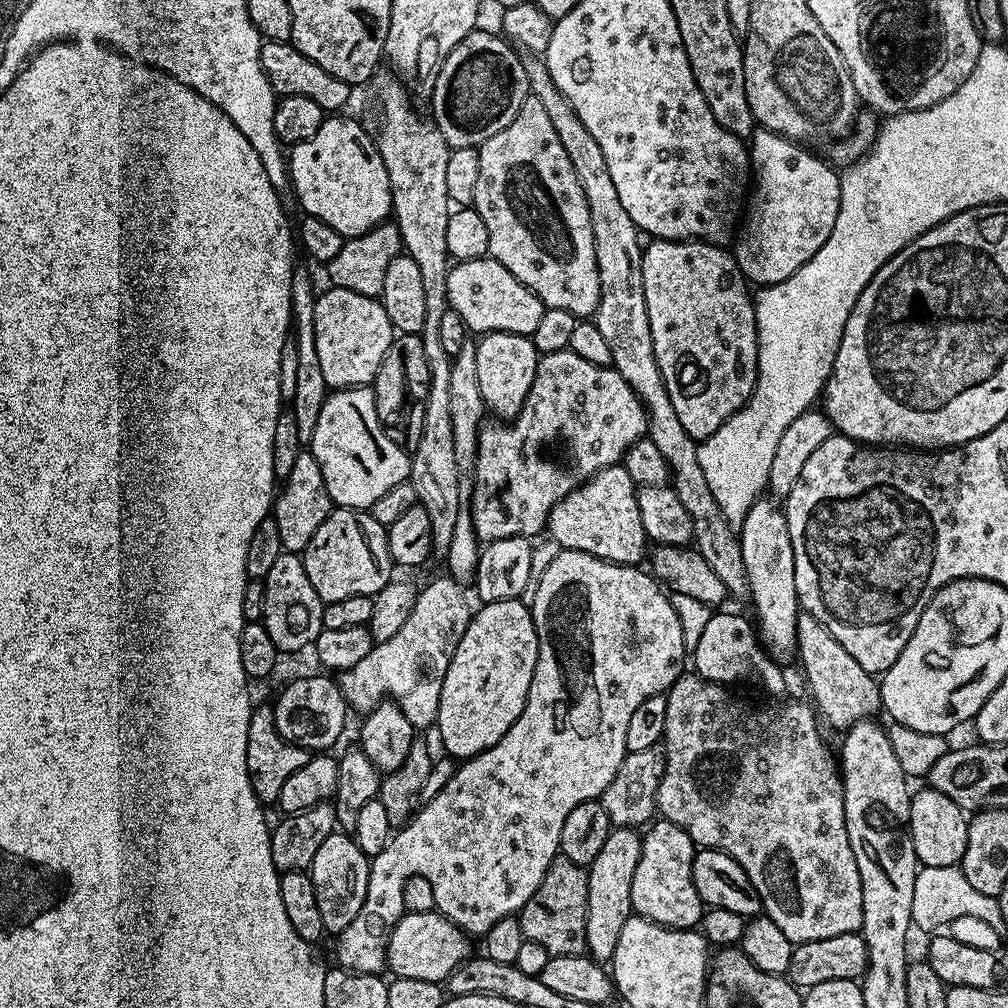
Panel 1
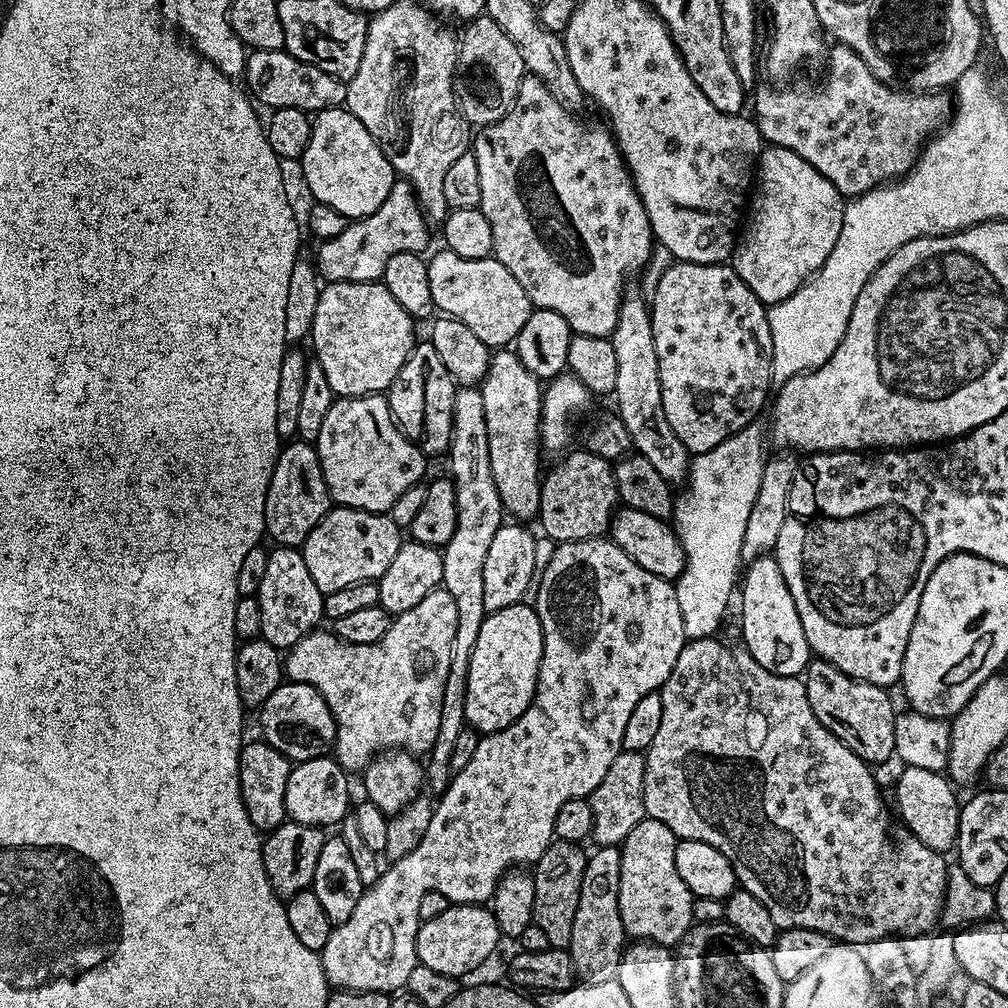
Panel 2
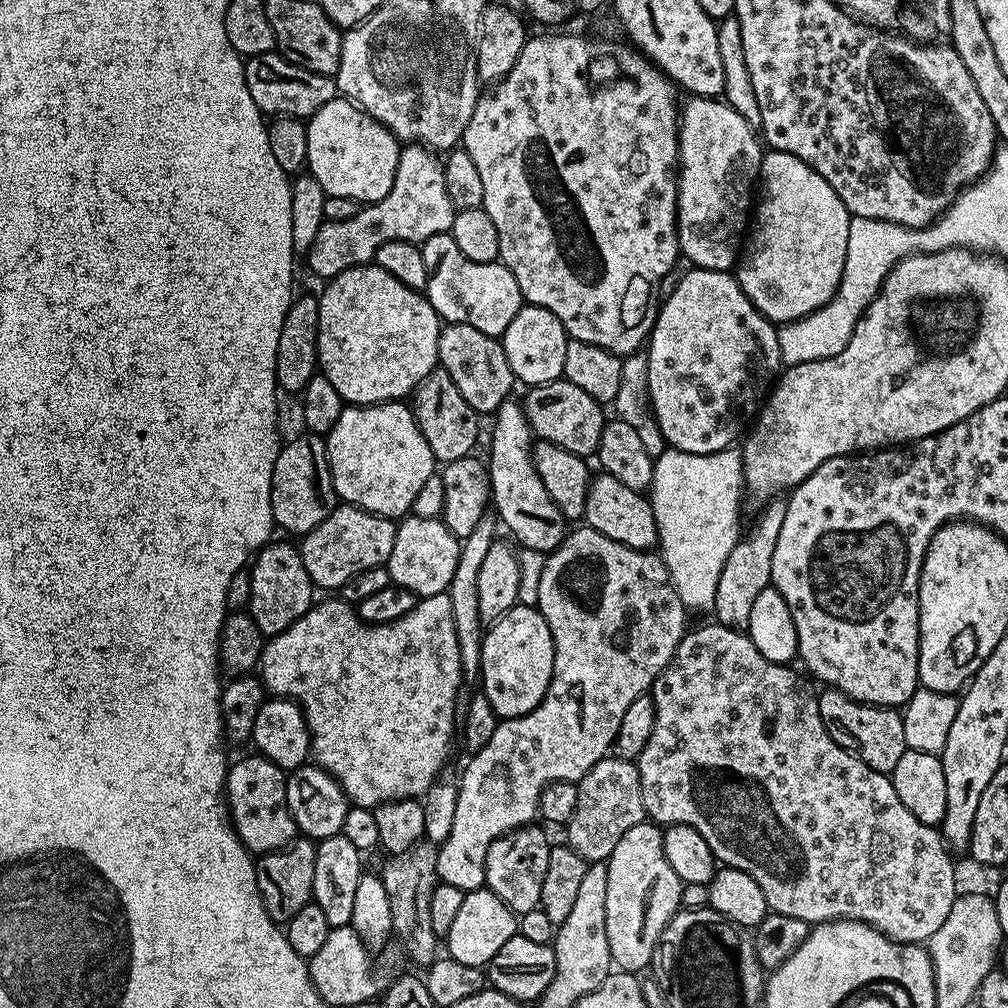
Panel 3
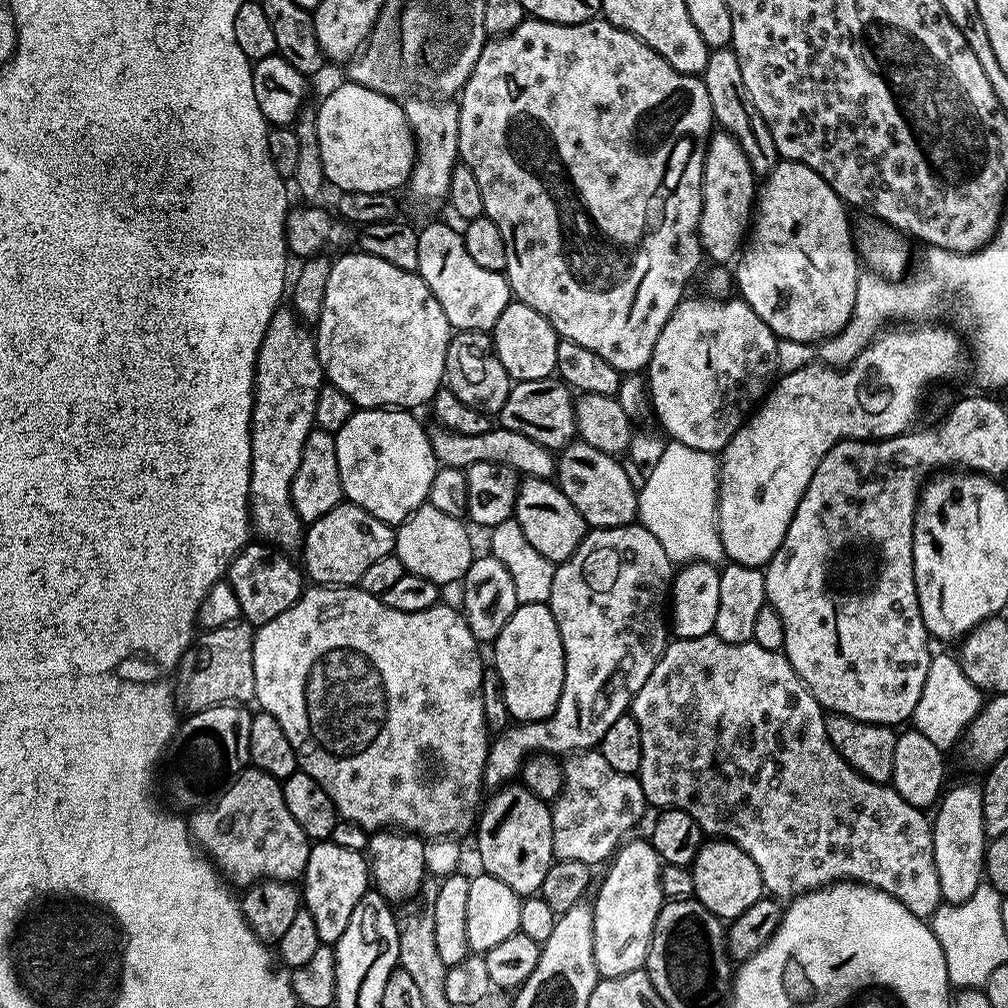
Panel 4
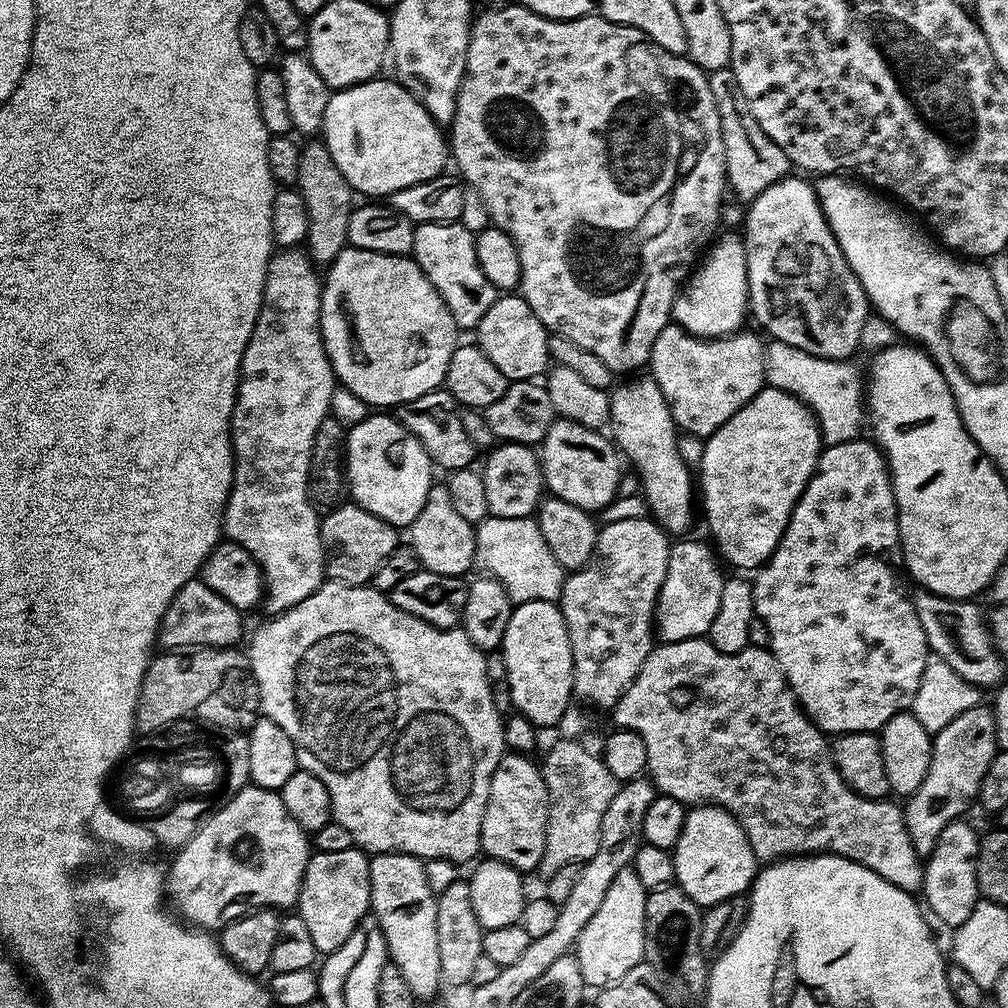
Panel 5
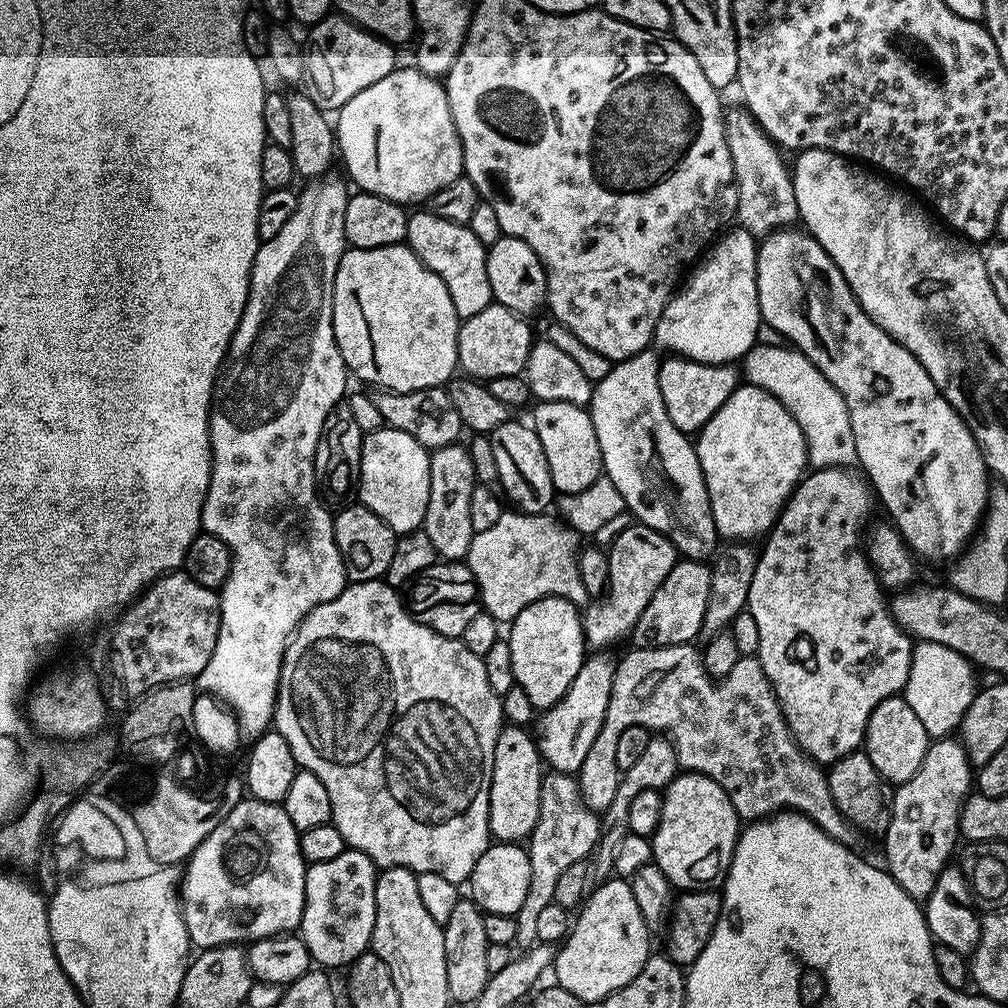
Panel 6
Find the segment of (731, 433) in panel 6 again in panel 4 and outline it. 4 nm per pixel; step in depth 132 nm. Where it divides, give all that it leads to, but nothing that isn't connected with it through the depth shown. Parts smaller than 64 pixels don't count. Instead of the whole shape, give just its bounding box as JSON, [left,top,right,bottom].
[716,322,966,569]

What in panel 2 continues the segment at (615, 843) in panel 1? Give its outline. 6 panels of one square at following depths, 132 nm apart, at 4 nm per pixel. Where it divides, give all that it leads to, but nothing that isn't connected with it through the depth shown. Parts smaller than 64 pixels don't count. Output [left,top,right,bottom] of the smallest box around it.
[566,846,626,984]

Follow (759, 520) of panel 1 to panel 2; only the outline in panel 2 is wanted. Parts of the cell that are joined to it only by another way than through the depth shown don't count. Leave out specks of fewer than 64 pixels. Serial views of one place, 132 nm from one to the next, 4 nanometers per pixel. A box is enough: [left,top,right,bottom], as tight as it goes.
[738,555,810,676]

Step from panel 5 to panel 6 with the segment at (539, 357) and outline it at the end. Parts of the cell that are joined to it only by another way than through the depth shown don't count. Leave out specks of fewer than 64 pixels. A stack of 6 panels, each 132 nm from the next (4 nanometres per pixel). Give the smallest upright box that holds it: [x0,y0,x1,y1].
[458,303,534,382]

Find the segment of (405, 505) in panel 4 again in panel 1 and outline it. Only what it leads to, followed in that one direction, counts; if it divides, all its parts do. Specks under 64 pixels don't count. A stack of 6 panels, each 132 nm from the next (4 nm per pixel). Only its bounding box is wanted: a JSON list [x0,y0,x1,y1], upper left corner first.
[310,386,412,509]

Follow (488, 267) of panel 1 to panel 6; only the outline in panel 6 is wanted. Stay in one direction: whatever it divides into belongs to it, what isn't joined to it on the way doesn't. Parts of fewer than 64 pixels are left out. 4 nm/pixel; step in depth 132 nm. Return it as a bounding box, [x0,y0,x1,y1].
[406,210,493,321]

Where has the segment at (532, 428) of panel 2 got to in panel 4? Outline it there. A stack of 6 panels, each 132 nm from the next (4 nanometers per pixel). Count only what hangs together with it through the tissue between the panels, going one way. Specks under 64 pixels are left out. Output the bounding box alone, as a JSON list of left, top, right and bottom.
[514,476,589,565]

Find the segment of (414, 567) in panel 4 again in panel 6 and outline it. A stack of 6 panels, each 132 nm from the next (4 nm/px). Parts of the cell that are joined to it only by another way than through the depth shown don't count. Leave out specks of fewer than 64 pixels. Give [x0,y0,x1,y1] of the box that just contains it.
[423,442,478,562]

